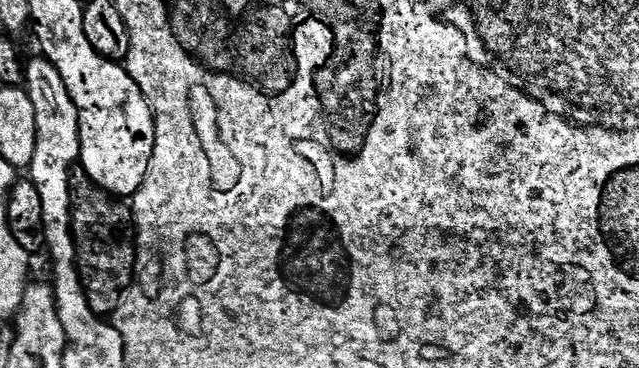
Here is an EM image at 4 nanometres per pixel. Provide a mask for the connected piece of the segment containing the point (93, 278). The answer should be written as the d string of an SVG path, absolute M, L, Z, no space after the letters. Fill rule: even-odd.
M71 171L72 207L74 210L74 241L78 247L78 273L86 287L92 310L112 314L120 306L120 298L134 280L134 214L121 199L93 184L88 174Z

